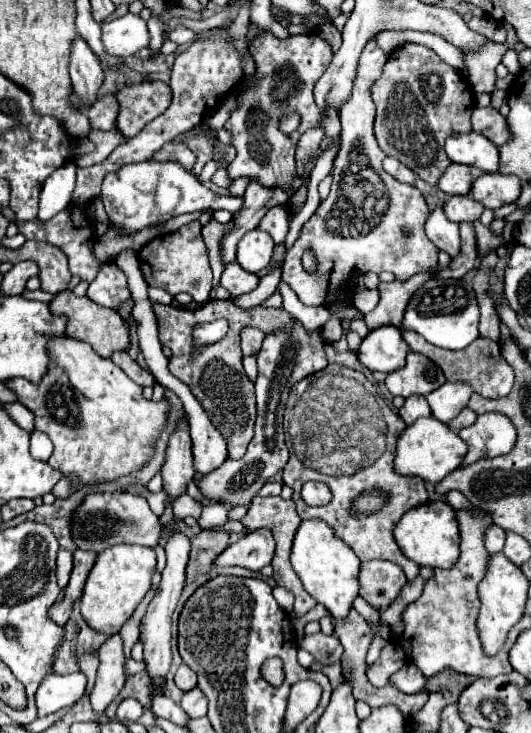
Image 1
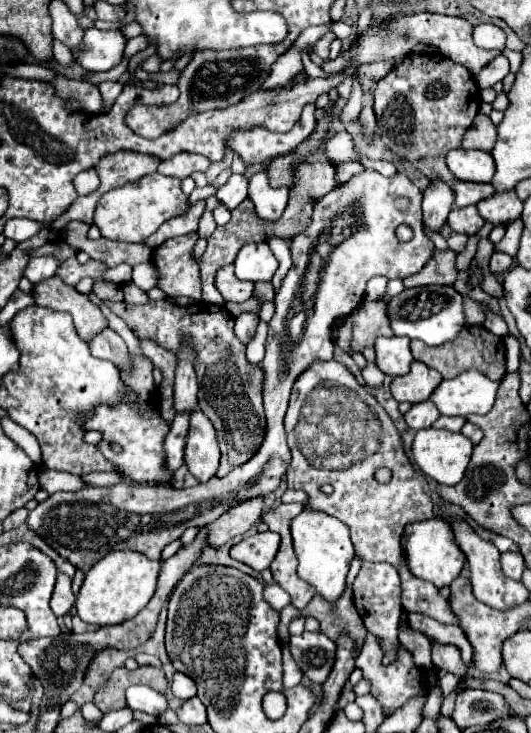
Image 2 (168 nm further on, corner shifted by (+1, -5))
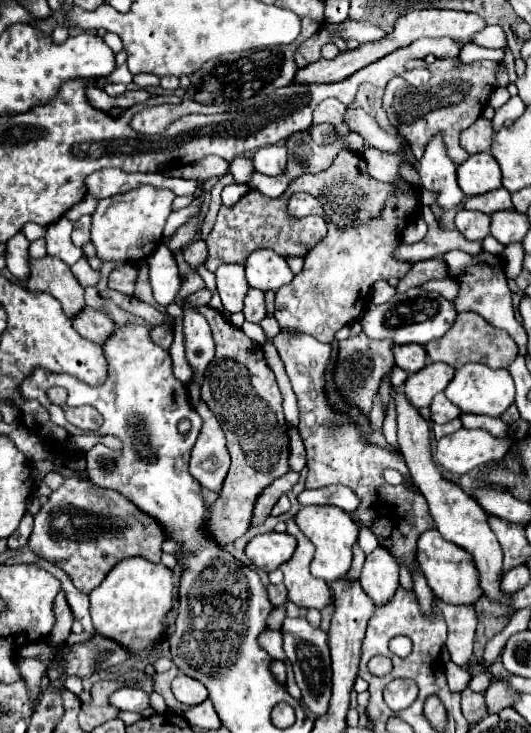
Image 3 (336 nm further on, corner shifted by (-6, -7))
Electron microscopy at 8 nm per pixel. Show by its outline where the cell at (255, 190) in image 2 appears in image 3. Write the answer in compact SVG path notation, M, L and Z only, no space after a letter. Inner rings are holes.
M273 144L267 148L259 148L253 156L255 170L267 176L277 176L283 172L283 164L287 162L287 148L283 144Z

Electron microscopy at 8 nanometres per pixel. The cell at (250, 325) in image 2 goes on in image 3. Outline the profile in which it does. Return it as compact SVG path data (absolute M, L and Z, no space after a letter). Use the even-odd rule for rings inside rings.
M249 288L247 296L245 296L245 320L247 322L261 322L265 318L265 300L263 300L263 292L257 288Z

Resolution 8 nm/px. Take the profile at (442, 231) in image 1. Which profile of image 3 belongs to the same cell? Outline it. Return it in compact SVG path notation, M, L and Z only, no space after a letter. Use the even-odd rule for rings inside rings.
M435 134L429 140L419 162L419 176L425 188L439 192L437 206L441 210L455 208L465 198L457 184L457 164L449 158L441 134Z

